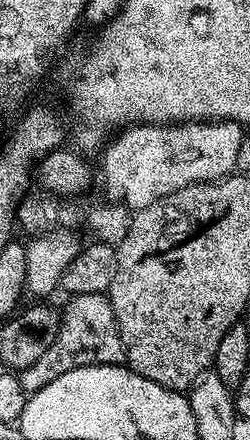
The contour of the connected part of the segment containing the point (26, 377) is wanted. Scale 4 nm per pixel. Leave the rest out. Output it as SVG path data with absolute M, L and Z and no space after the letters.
M75 294L63 306L59 336L55 344L35 360L26 370L20 371L19 377L26 395L36 393L39 388L47 388L51 380L59 380L63 372L71 372L84 366L120 366L125 362L125 345L115 320L108 297L103 294Z

